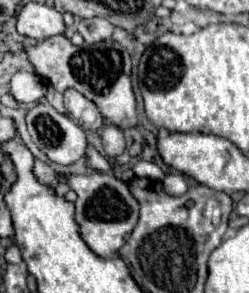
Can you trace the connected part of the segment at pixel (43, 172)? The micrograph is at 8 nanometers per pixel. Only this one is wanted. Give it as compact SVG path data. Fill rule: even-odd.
M35 160L35 174L39 176L41 182L49 184L51 188L57 186L57 178L55 178L55 170L47 164L47 162L41 162L41 160Z

